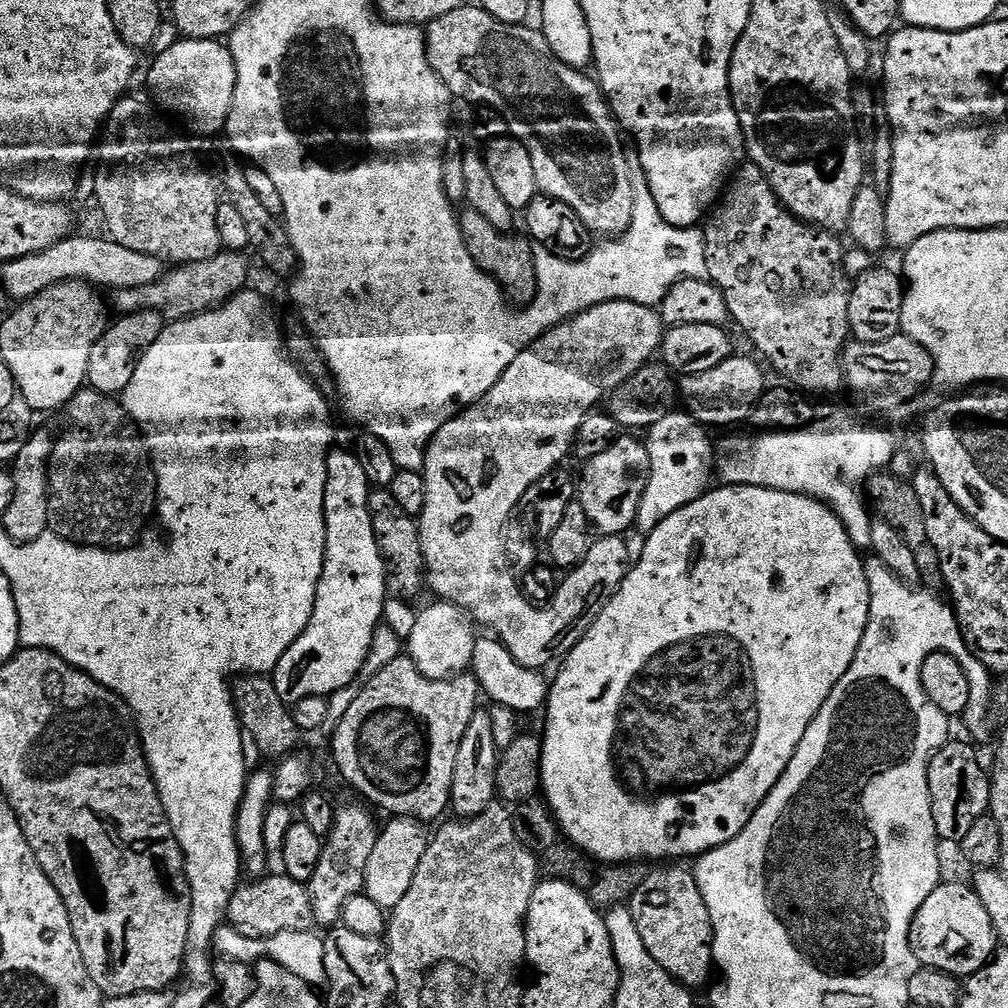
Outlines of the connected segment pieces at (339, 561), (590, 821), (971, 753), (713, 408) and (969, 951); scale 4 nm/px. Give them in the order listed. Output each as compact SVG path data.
M355 451L328 453L326 462L326 498L324 499L324 517L326 518L326 554L324 569L318 582L316 601L310 622L306 630L282 654L278 669L278 687L284 703L291 706L307 696L331 696L333 692L357 679L363 663L366 662L368 648L375 636L375 628L382 623L384 602L388 596L388 576L384 555L380 553L378 542L374 538L374 526L368 509L370 485L362 462L358 462Z
M730 484L727 486L713 487L704 493L694 502L690 502L682 510L670 514L666 522L662 522L647 533L644 549L638 552L638 559L628 569L626 578L622 582L620 589L606 602L602 614L586 630L586 634L577 642L568 655L563 657L560 673L556 676L556 681L551 681L548 689L548 703L546 713L548 712L548 721L544 724L542 731L542 754L540 755L540 786L543 799L549 808L552 809L552 815L556 817L556 822L560 826L561 833L581 852L587 854L591 859L605 864L626 864L629 862L653 862L652 860L664 860L660 862L680 862L683 856L692 856L699 858L705 852L714 850L742 834L746 822L758 810L758 806L770 794L770 790L782 778L786 766L790 766L790 758L794 758L794 750L798 750L798 742L802 742L802 734L814 722L814 718L822 710L826 698L838 686L842 674L850 670L854 662L854 654L858 654L858 646L862 642L862 634L868 625L870 618L870 582L866 582L866 570L864 569L865 557L861 549L854 547L850 538L844 529L844 523L836 516L835 512L821 500L816 500L813 496L806 496L798 492L783 492L774 488L763 488L762 486L742 486L741 484Z
M955 740L943 744L932 754L928 767L928 785L932 795L932 813L937 837L941 841L959 842L966 838L974 822L978 822L978 818L989 811L992 782L986 768L980 765L980 760L976 757L976 748L971 743L968 745Z
M733 354L726 362L714 366L714 370L706 370L693 376L685 375L679 381L678 392L683 403L684 400L688 403L685 404L687 411L705 426L740 424L743 420L747 421L756 409L756 403L766 391L764 372L760 369L761 361L756 360L751 360L748 356Z
M941 882L930 898L922 902L918 914L914 914L914 922L910 926L910 946L919 967L967 978L982 970L982 966L986 966L996 955L998 937L990 910L986 910L975 887Z

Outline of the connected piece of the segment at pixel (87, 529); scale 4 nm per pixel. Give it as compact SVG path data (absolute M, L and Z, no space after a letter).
M91 386L85 387L77 396L73 398L66 406L68 420L72 425L65 430L61 436L53 443L52 461L48 464L48 491L50 499L48 501L48 510L50 513L50 524L56 535L61 536L63 540L71 540L73 544L82 544L90 548L130 548L134 543L132 537L132 520L148 520L156 516L156 471L152 468L152 458L148 450L148 445L140 431L137 428L132 417L124 408L123 403L116 396L108 396L104 392L96 392Z

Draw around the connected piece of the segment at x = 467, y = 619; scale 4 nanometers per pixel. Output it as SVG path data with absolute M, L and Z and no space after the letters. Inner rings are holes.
M447 602L435 603L417 615L414 634L406 637L406 652L424 676L431 680L452 681L471 669L478 632L475 632L477 629L472 617L464 609Z

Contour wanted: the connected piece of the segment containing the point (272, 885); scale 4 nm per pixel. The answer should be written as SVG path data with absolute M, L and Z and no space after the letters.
M283 874L272 875L248 882L252 884L241 883L228 903L227 923L255 940L263 940L265 936L279 932L307 932L316 924L308 885Z

